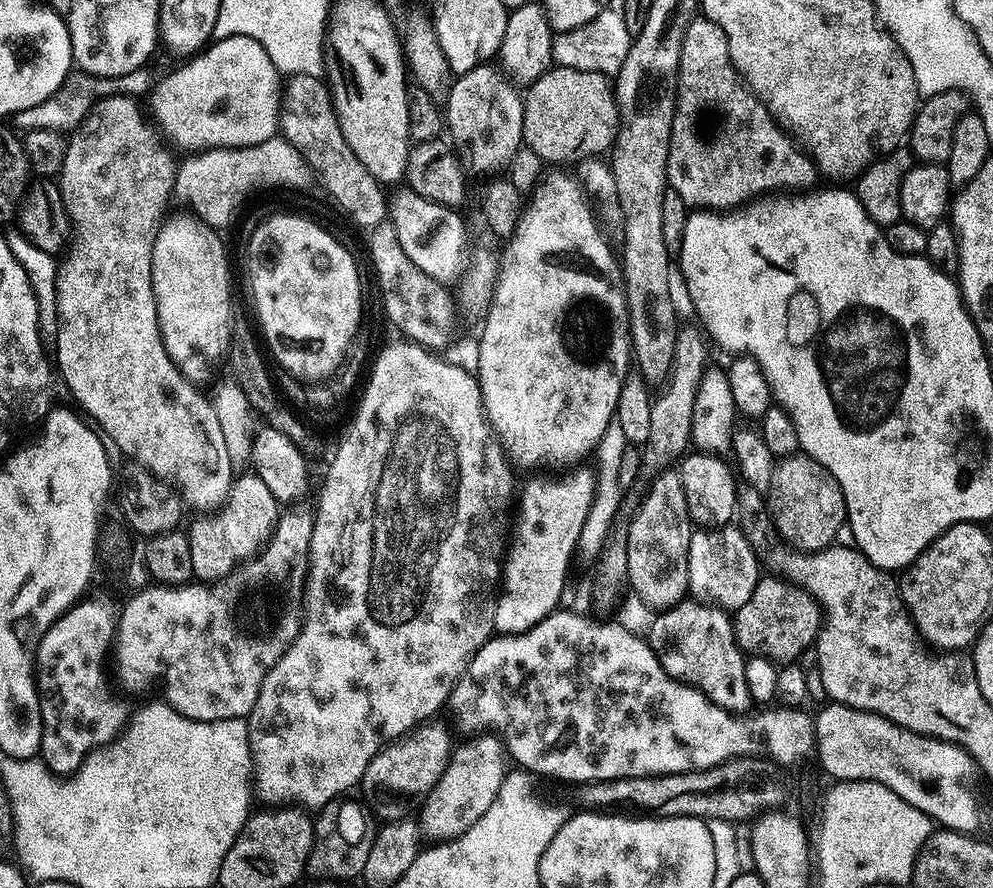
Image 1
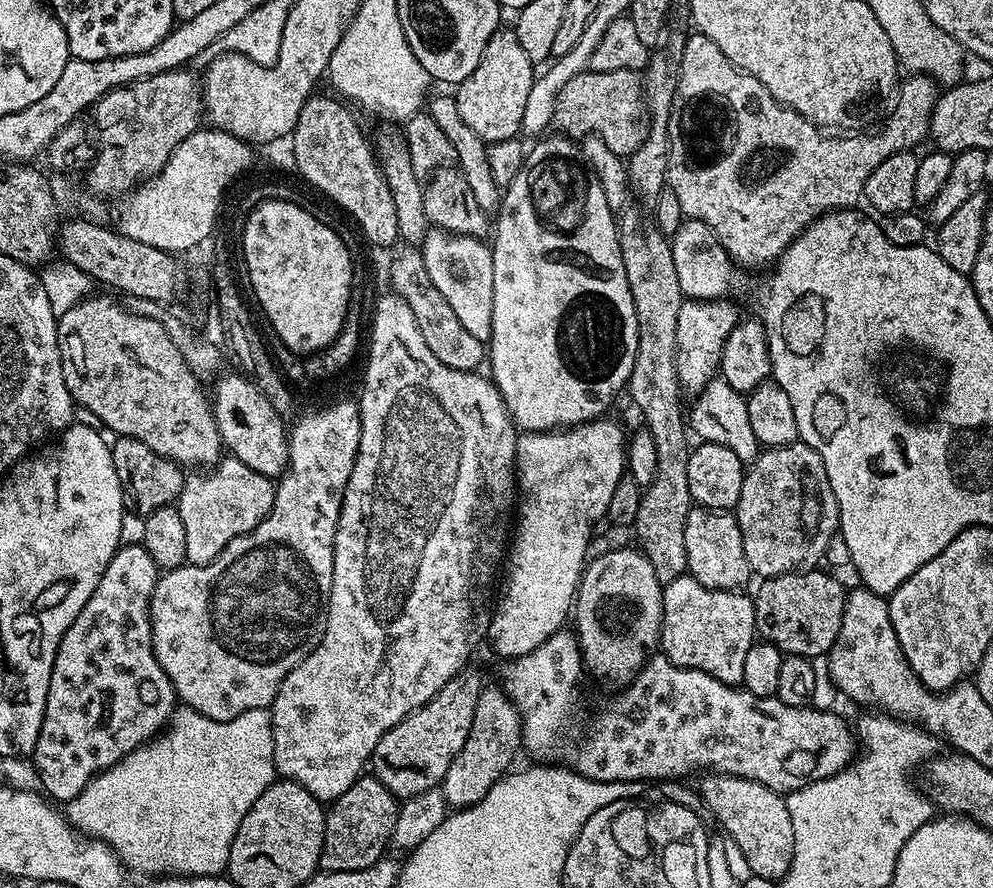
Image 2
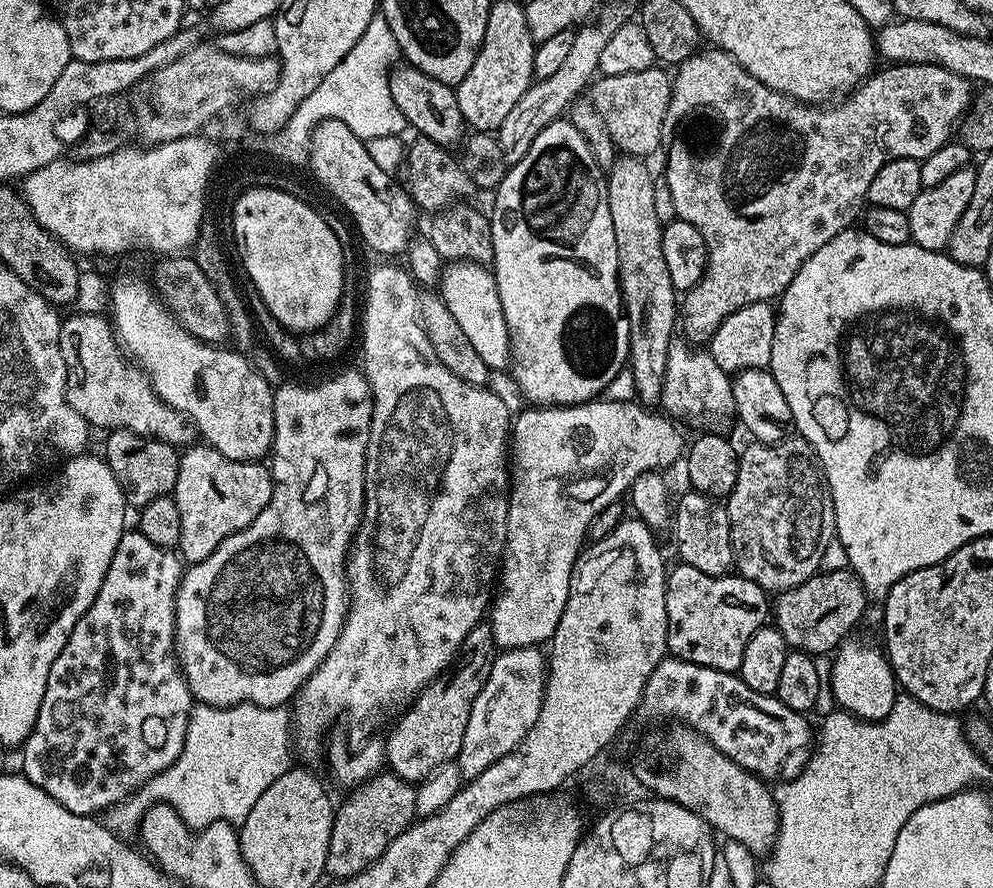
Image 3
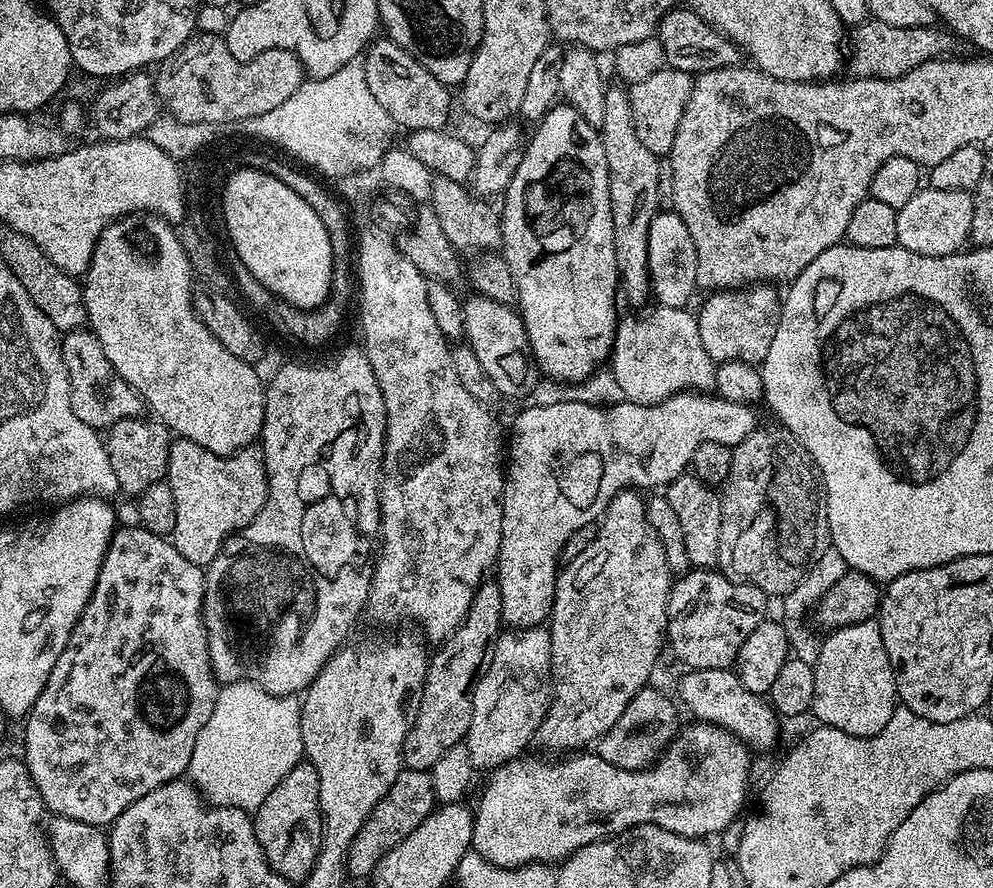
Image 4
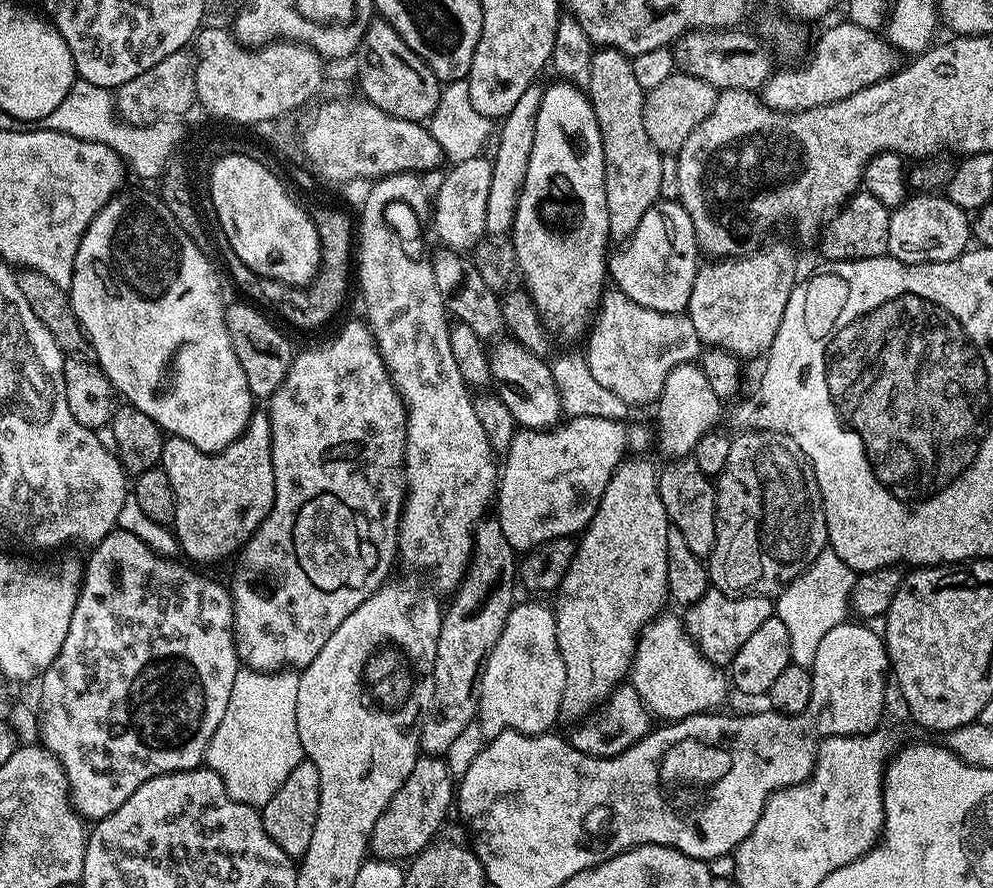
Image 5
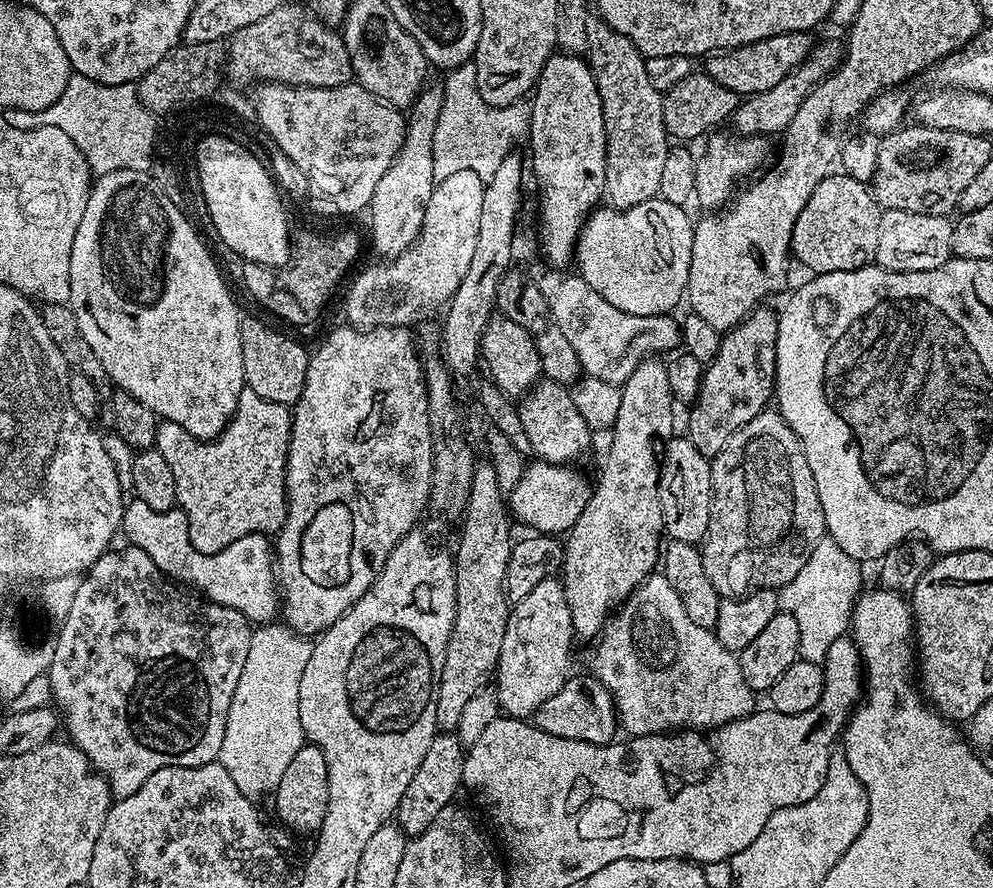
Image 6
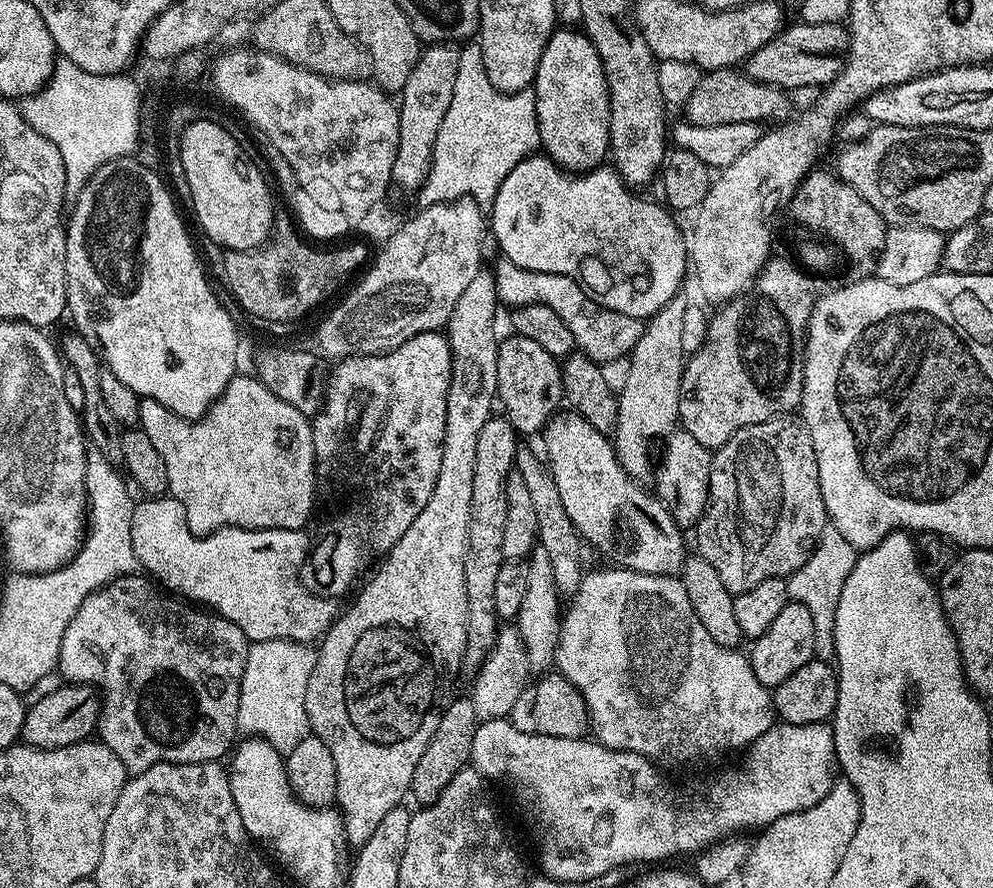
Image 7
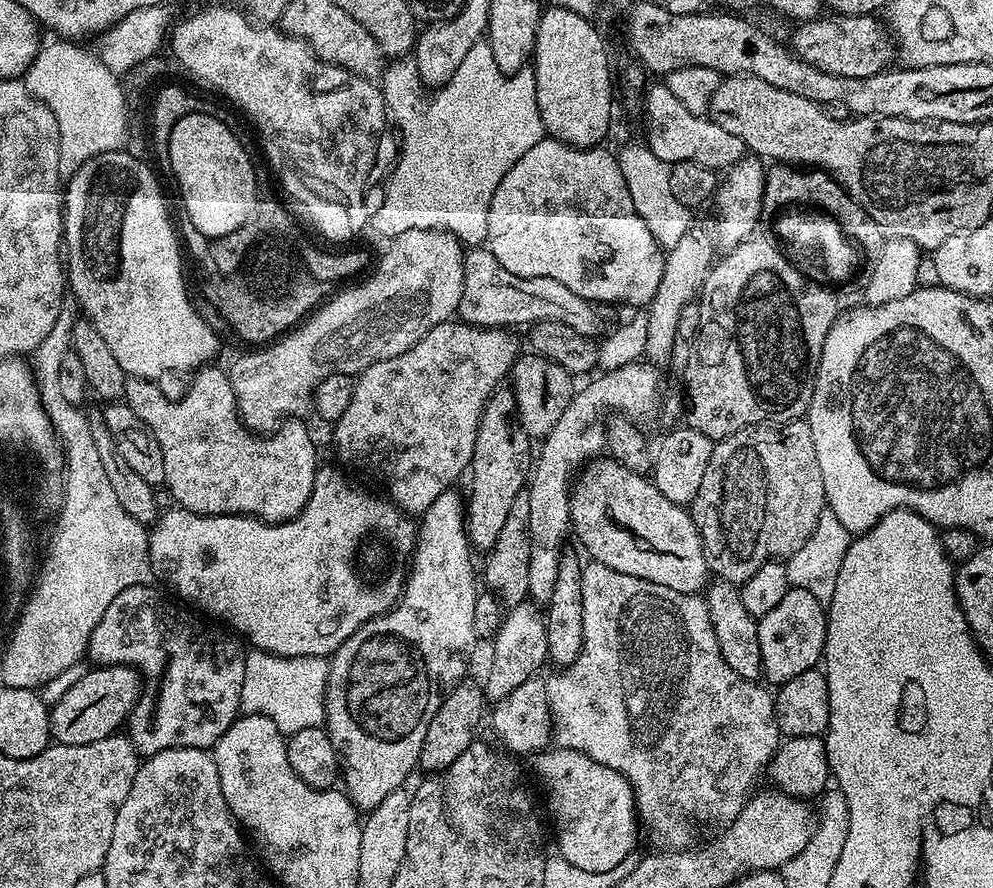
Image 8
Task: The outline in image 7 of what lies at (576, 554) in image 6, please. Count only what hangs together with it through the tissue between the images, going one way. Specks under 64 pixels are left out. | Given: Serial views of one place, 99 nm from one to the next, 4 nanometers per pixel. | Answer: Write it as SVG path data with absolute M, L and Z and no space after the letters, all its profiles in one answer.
M672 300L662 306L662 310L648 317L638 342L627 357L630 372L626 384L618 392L620 405L614 447L618 462L633 478L643 477L643 472L648 467L653 467L652 460L648 457L648 440L659 441L667 437L677 427L680 419L678 394L680 376L686 363L686 353L682 350L682 314L686 304L682 300Z

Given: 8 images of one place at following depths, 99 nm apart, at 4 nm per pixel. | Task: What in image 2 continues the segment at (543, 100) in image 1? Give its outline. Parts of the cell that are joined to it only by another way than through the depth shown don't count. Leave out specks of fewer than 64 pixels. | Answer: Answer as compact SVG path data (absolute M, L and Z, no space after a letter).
M585 70L578 73L558 94L556 109L552 114L552 124L557 133L569 138L583 138L595 134L614 150L614 154L630 157L648 133L648 114L644 98L644 86L640 72L610 70L593 72Z

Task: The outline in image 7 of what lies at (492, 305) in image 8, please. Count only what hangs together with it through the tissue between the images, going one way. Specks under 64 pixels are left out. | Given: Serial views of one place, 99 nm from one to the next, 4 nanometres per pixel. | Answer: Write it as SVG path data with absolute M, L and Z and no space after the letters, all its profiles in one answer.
M503 258L497 259L494 275L496 277L496 299L501 305L519 306L522 304L541 304L550 306L566 327L570 334L574 334L576 348L585 356L604 365L608 360L627 357L632 347L638 342L642 331L641 321L618 314L609 308L603 308L584 293L584 287L574 278L566 278L562 274L542 274L534 270L526 270L514 266L514 262Z

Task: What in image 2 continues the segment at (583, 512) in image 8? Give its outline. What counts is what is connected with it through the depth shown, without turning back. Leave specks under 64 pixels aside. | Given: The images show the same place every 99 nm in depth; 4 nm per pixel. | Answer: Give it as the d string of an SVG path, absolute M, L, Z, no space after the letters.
M429 230L422 245L426 271L450 307L458 322L474 338L487 342L492 336L494 314L494 262L492 249L475 236L456 236L452 232Z

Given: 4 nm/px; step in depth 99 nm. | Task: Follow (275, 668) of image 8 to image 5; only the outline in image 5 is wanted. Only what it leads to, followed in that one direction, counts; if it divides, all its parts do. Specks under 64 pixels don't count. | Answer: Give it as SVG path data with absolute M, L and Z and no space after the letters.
M241 667L237 672L226 714L222 714L222 722L218 722L204 755L204 764L222 778L226 794L234 802L264 809L266 802L278 794L290 770L305 759L296 721L299 681L299 675L292 670L255 672Z

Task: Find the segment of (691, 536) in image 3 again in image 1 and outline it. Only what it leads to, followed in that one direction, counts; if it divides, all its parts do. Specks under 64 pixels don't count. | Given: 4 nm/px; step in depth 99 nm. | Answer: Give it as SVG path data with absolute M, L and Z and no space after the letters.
M721 526L707 530L693 531L690 538L690 578L688 590L693 600L701 604L713 604L732 614L736 609L746 606L754 586L760 581L762 569L756 561L753 541L744 536L736 526Z

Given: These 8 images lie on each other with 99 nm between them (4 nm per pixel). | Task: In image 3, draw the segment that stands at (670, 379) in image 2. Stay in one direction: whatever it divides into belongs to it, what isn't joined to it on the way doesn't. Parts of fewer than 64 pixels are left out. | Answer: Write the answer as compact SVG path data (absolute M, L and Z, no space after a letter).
M621 155L607 169L610 222L614 222L614 242L618 242L618 270L620 271L620 297L624 299L624 313L630 322L630 350L627 367L632 370L639 403L656 406L661 403L662 382L666 378L666 358L678 332L678 293L670 282L670 270L666 270L666 257L662 254L662 234L658 213L654 210L654 173L638 156Z

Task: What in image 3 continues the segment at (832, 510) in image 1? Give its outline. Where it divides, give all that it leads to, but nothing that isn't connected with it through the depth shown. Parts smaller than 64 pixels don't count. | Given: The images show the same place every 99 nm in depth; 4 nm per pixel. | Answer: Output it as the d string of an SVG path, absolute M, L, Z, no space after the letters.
M803 438L749 445L740 452L738 482L734 482L734 490L726 498L734 568L739 575L758 582L766 590L793 588L821 571L822 554L826 554L826 546L834 539L834 524L830 519L832 497L828 495L824 470L816 452Z

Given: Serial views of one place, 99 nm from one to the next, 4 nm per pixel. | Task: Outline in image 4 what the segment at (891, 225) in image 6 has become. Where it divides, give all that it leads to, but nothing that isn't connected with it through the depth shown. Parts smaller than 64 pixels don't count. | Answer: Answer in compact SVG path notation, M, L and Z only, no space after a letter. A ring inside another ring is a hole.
M931 186L921 187L896 214L898 218L899 247L914 254L949 256L961 251L969 243L975 202L972 192L962 190L938 190ZM965 243L965 244L964 244Z

